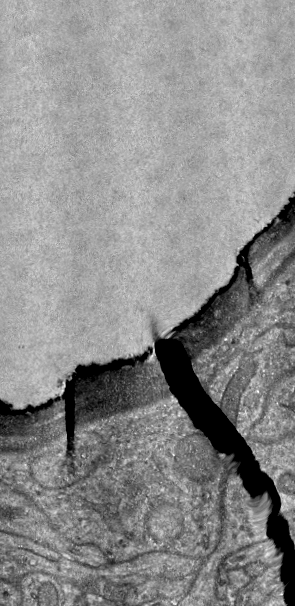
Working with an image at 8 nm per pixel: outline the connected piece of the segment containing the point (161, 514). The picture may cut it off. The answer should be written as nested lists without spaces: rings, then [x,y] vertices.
[[[158,504],[147,518],[147,530],[161,543],[171,544],[182,532],[182,513],[170,504]]]

